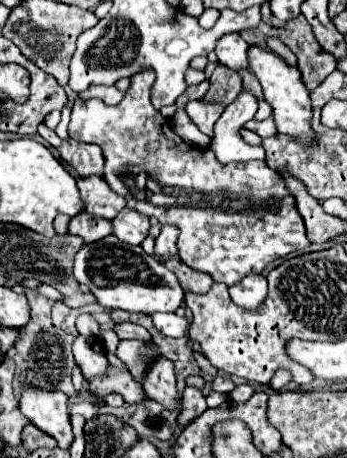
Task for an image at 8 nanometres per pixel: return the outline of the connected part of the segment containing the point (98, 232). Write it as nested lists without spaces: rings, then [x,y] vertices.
[[[79,213],[79,217],[73,217],[69,223],[69,233],[79,235],[85,239],[85,243],[95,243],[107,235],[113,233],[109,219],[89,219],[89,213]]]

